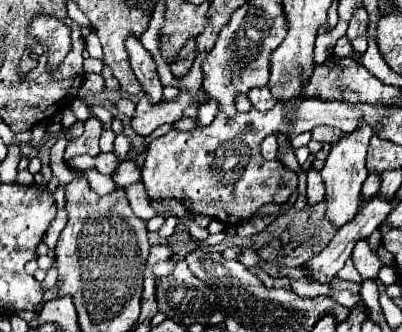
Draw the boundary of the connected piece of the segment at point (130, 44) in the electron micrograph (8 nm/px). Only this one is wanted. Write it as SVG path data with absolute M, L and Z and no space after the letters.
M127 35L125 39L125 49L129 53L129 61L131 61L131 67L133 67L133 73L137 75L137 79L141 81L145 93L149 95L151 103L159 103L159 99L163 97L161 91L163 91L163 85L159 81L159 75L157 75L157 65L151 57L151 53L141 45L141 41L135 37L135 35Z

